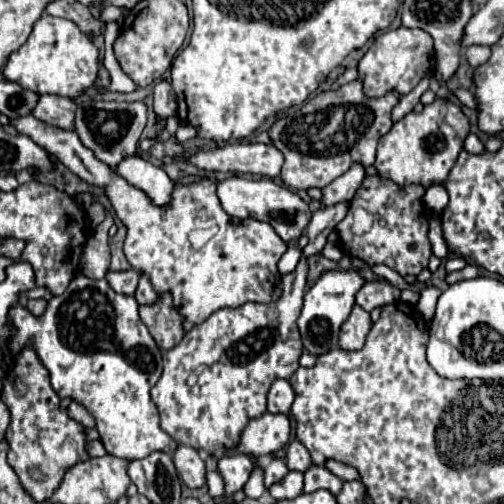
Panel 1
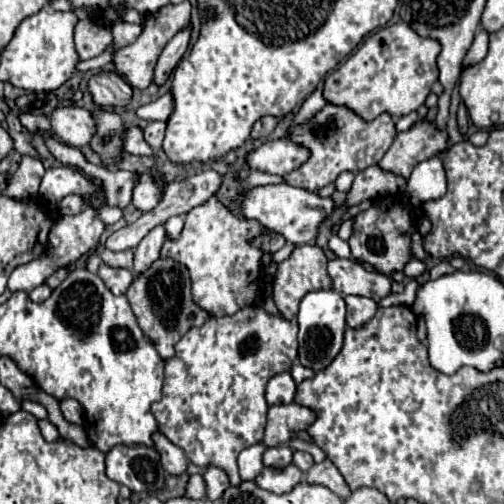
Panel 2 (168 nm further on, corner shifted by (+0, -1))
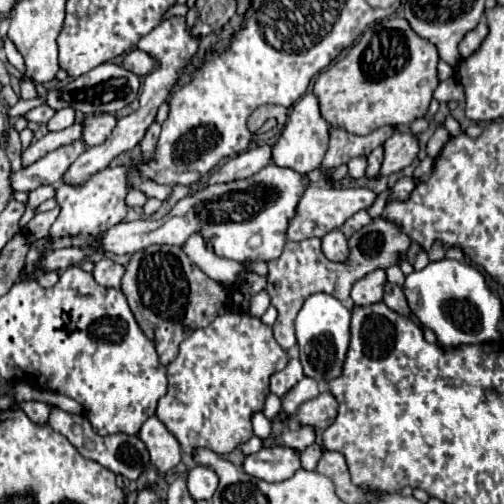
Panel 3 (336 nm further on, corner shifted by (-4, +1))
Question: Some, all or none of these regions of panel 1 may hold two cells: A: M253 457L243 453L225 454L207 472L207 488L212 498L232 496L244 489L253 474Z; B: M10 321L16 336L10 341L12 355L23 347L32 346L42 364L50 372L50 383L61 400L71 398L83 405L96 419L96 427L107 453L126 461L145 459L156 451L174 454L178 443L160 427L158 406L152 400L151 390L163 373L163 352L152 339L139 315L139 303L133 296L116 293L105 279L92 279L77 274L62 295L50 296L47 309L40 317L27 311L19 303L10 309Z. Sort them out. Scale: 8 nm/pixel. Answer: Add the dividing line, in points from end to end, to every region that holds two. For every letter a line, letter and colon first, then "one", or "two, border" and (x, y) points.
A: two, border (215, 467), (223, 479), (226, 495)
B: one

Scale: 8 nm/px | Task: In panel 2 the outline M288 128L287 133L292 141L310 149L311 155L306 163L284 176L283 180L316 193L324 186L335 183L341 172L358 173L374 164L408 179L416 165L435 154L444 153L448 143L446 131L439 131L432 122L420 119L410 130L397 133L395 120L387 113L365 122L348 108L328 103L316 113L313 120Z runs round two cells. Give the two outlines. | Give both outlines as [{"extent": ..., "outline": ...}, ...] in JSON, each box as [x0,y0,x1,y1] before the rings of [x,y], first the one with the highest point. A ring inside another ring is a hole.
[{"extent":[284,104,397,192],"outline":[[[326,104],[313,120],[304,125],[290,125],[287,133],[292,141],[310,149],[310,158],[300,168],[284,176],[285,183],[310,192],[319,192],[324,186],[335,183],[341,172],[358,173],[370,165],[378,164],[397,136],[395,120],[387,113],[365,122],[346,107]]]},{"extent":[378,119,447,179],"outline":[[[420,119],[410,130],[397,133],[394,143],[384,153],[378,165],[383,170],[408,179],[420,162],[435,154],[444,153],[447,143],[446,131],[439,131],[432,122]]]}]

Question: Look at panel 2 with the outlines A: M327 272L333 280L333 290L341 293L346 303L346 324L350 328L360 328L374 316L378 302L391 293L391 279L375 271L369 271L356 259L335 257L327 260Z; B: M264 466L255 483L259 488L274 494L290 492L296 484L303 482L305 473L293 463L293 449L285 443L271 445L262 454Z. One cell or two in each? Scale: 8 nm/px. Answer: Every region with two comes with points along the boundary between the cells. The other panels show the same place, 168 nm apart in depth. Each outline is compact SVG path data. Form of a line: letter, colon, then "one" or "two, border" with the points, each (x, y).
A: two, border (343, 295), (349, 293), (365, 295), (371, 297), (377, 303)
B: two, border (292, 463), (287, 463), (283, 467), (264, 466)

